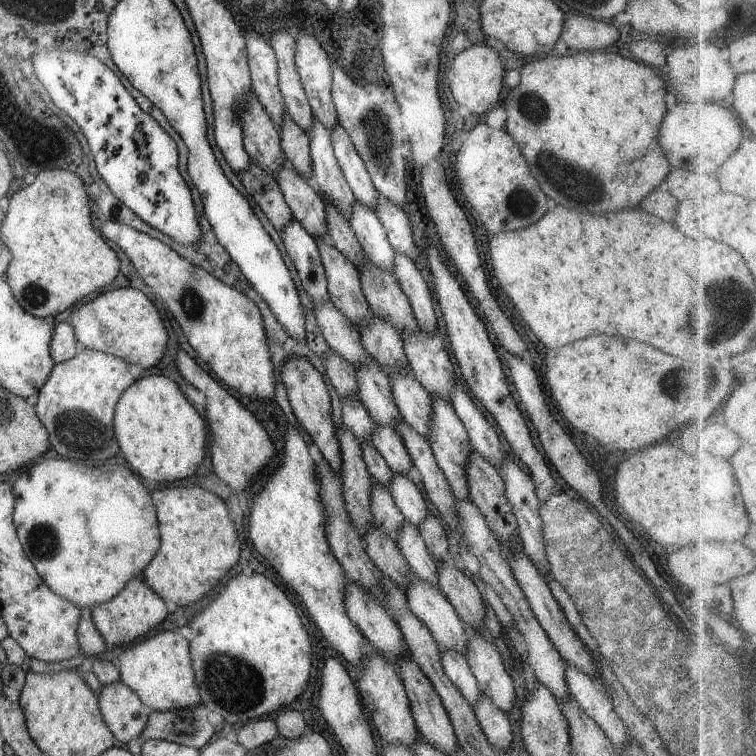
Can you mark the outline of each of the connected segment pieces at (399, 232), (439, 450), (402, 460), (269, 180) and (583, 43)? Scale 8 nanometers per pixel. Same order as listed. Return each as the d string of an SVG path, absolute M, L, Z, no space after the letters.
M378 195L378 206L376 206L375 213L384 225L384 230L386 230L395 254L404 254L404 256L412 258L414 264L420 264L417 261L420 251L414 243L414 236L412 238L410 220L403 208L390 202L388 198Z
M432 398L432 422L430 422L430 448L434 453L434 458L440 467L440 470L444 472L450 488L452 488L452 494L458 500L468 500L468 480L466 480L466 462L468 462L468 456L470 456L470 438L466 430L466 426L462 424L462 421L456 416L455 410L452 408L450 402L442 400L442 398Z
M376 424L371 443L394 474L407 475L413 462L397 430Z
M252 163L246 168L246 172L240 174L239 179L260 210L266 214L268 221L281 233L292 222L293 216L276 179Z
M576 13L564 21L560 38L571 50L604 51L618 40L618 30L610 22Z

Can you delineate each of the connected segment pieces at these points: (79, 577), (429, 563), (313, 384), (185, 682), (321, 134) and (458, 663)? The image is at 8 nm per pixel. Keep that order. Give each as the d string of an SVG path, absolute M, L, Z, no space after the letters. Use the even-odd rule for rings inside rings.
M52 458L52 460L42 460L30 468L26 468L24 472L20 473L20 476L12 482L12 490L14 490L14 498L16 498L16 504L13 512L13 523L17 530L18 538L24 549L24 554L28 557L28 560L32 561L36 572L40 575L40 578L44 581L44 584L60 596L65 598L68 602L76 604L78 608L91 608L97 607L99 604L110 602L114 596L118 596L126 584L133 578L141 577L141 572L152 562L152 558L156 556L156 552L160 550L160 534L157 521L157 512L154 506L154 502L144 488L142 479L135 475L128 468L120 468L120 466L114 464L114 462L106 462L101 465L96 465L94 468L88 466L84 468L83 464L79 462L70 462L68 460L62 460L62 458Z
M405 520L394 539L414 574L420 580L440 588L440 584L438 584L438 566L436 566L434 558L430 556L418 528Z
M294 356L294 358L288 358L284 362L286 364L278 369L278 376L282 378L282 382L286 386L288 400L292 410L294 410L294 416L296 416L302 428L308 432L313 443L318 446L324 460L332 468L332 472L336 476L340 476L342 456L340 454L340 442L338 442L339 430L332 422L332 406L327 383L325 382L326 378L306 358Z
M158 632L113 654L120 660L120 680L153 711L168 712L202 705L190 654L189 641L178 632Z
M316 116L312 122L310 156L313 171L308 184L318 194L326 196L330 204L334 204L340 214L348 218L356 197L334 156L330 132L318 122Z
M456 649L446 650L446 652L442 652L441 663L446 676L452 684L466 698L466 702L470 706L474 706L483 693L479 688L478 680L472 674L467 657L458 654Z

